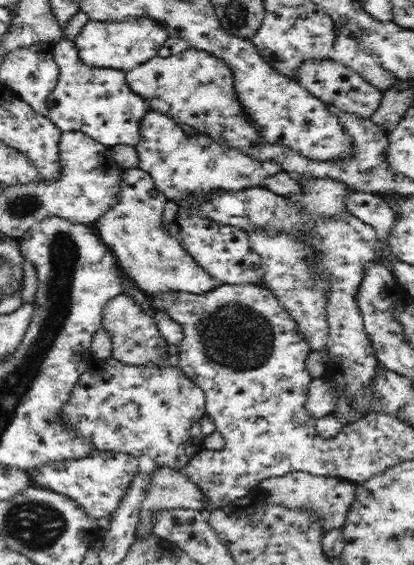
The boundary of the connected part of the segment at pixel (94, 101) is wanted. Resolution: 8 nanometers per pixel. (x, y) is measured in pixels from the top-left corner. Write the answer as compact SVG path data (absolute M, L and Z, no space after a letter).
M62 38L51 45L50 58L59 67L57 86L46 99L48 118L61 132L81 131L107 148L116 144L136 146L141 123L148 105L134 93L123 71L116 68L93 68L82 62L74 41Z

